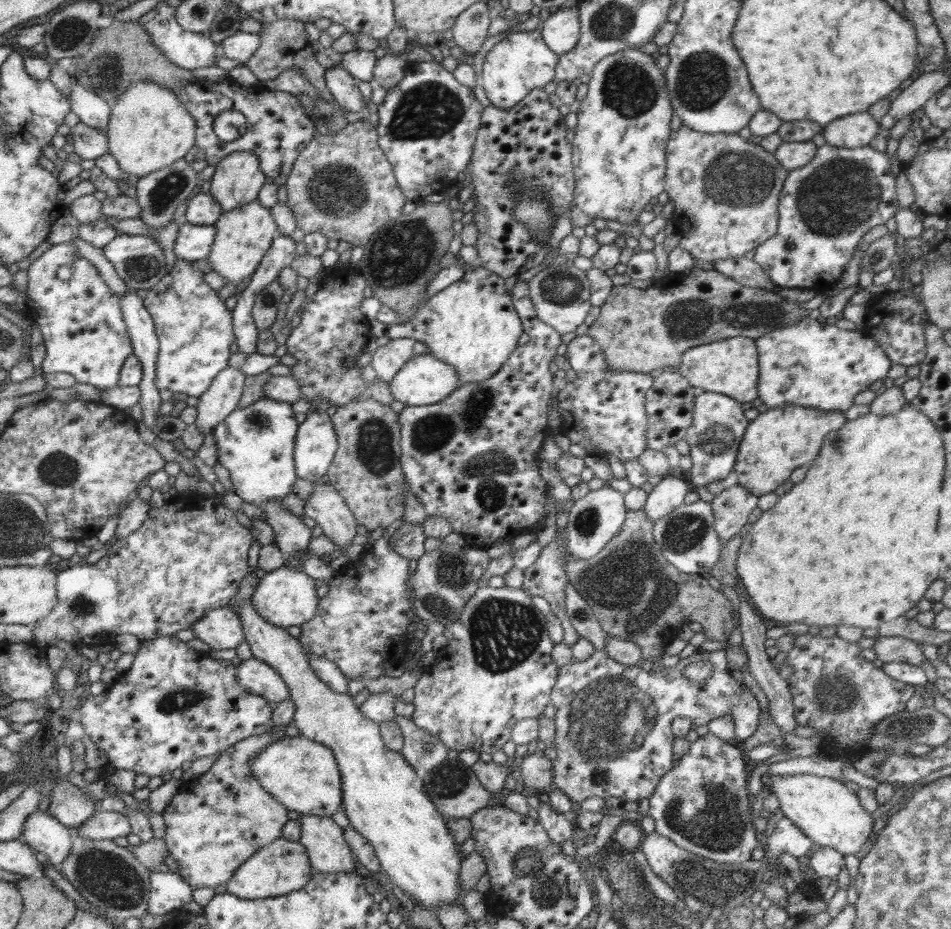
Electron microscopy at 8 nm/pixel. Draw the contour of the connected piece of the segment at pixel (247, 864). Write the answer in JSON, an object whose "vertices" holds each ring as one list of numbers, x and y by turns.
{"vertices":[[277,838,274,842,259,848,254,855,245,860,230,877,226,884,227,892,240,899,264,899,274,896,281,896,289,894,292,891,300,890,308,884,311,874,315,872,311,868,311,864,306,852,306,847,299,842,286,840,285,838]]}

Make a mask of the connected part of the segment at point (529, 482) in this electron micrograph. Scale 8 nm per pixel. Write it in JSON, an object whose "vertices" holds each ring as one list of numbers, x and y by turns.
{"vertices":[[518,280,510,293,514,308,521,320,523,332,526,332,530,340,526,344,517,347,511,352,509,359,502,365,502,368,494,376,481,380,480,382,470,382,460,386,451,395,443,398,437,404,425,406,406,406,399,414,401,437,401,469,405,478,406,485,409,486,411,493,425,506,425,511,432,516,441,514,448,520,452,530,462,534,467,540,467,546,487,550,490,545,496,542,512,541,518,534,541,531,545,526,546,511,544,502,548,497,547,484,540,472,539,452,543,445,543,440,551,434,548,425,548,406,552,396,552,373,549,364,556,355,556,348,560,346,561,334,548,324,542,322,536,314,534,305,530,298,530,291,527,282]]}

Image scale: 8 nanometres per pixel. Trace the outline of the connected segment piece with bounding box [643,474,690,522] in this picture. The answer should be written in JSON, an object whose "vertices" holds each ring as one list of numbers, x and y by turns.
{"vertices":[[671,474,664,476,660,482,653,486,653,490,647,494,647,501,643,506,649,519,656,522,670,514,672,509,678,508,684,503,684,496,690,490,689,485,679,477,672,477]]}

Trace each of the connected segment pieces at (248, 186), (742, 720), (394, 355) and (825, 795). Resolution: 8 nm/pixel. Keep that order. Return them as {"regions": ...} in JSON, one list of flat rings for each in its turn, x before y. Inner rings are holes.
{"regions":[[[232,152,216,165,209,192,229,212,256,200,266,180,254,153]],[[595,650,592,657,580,662,572,661,565,664,564,667,560,668,558,674,558,680,556,680,556,686,552,690,551,704,556,708,556,714,554,719,555,722,555,735,554,745,556,745,556,751,558,756,553,762,553,780,556,783,556,789,560,789,570,800,573,802,581,803,583,800,592,797,600,797,608,800,608,798,619,798,622,802,636,802,642,800,642,798,648,798,654,790,656,785,660,782,660,779,664,776,664,773,668,773,672,770,672,767,676,764,676,757,674,756,674,734,671,731,672,721,676,717,689,718,694,726,707,725,711,720,716,718,722,718,725,714,733,716,734,721,734,735,736,736,736,742,742,743,746,741,752,734,754,734,758,720,760,718,760,707,759,702,750,692,746,690,745,685,740,686,740,683,736,681,732,676,732,669,728,667,727,657,725,650,718,650,718,652,703,652,698,651,698,654,690,656,689,660,680,660,680,664,676,664,673,668,666,668,660,665,658,672,649,672,647,667,642,663,631,665,630,667,624,666,623,664,616,663,608,654,606,650],[698,661,708,661,714,665,714,672,712,672,712,678,708,678,704,684,696,684,694,680,688,680,688,676,684,676,684,668,689,664,696,663]],[[397,338,389,340,386,345,379,346,370,361,377,377,387,383,392,381,398,370,414,356,412,351,414,343,414,339]],[[766,774,764,789,777,796,784,816,815,844,834,848,843,855,854,855,868,841,874,824,872,812,866,812,857,794,839,780,814,774]]]}

